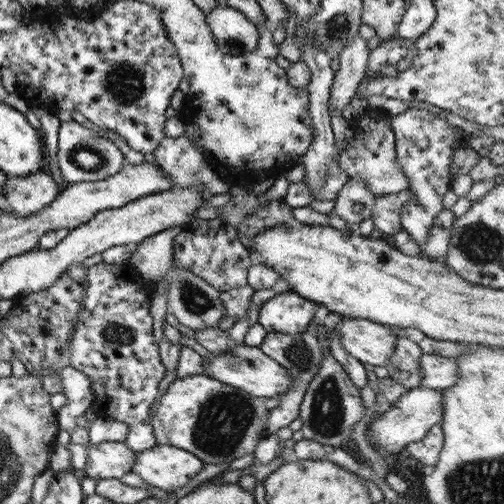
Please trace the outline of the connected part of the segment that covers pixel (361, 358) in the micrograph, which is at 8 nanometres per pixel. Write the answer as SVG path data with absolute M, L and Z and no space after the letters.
M342 318L339 327L335 328L335 330L339 342L347 351L347 354L350 354L362 364L385 366L396 345L397 337L393 335L393 332L388 327L366 318Z

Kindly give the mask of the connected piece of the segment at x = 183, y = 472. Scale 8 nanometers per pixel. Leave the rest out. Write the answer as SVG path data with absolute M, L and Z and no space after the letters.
M154 445L136 454L130 471L145 484L171 493L197 476L203 464L203 461L181 448Z

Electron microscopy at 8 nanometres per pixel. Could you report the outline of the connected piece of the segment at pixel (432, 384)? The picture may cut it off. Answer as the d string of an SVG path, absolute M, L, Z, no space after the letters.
M422 354L420 356L419 387L435 391L450 388L459 377L455 357Z

